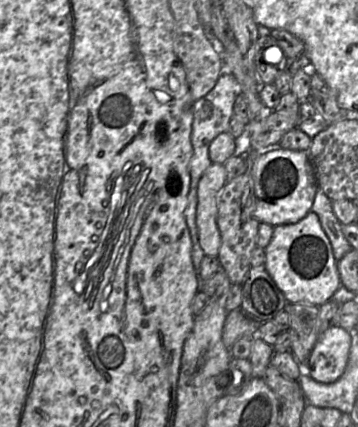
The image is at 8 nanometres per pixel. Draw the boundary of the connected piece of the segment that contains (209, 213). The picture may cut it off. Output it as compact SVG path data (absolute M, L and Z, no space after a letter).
M213 163L202 174L197 190L196 225L205 255L217 256L221 236L217 226L219 194L228 181L223 164Z

